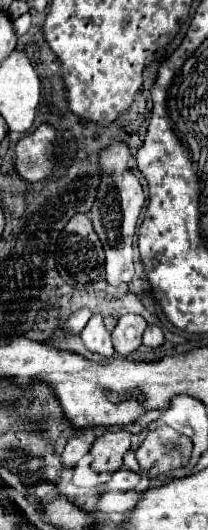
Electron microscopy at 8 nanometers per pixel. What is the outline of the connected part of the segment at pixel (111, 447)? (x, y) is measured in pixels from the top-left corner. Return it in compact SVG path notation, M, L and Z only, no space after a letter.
M106 431L100 435L92 449L90 455L94 461L90 463L92 471L104 473L104 471L118 471L122 465L124 453L130 449L130 433L126 431Z

